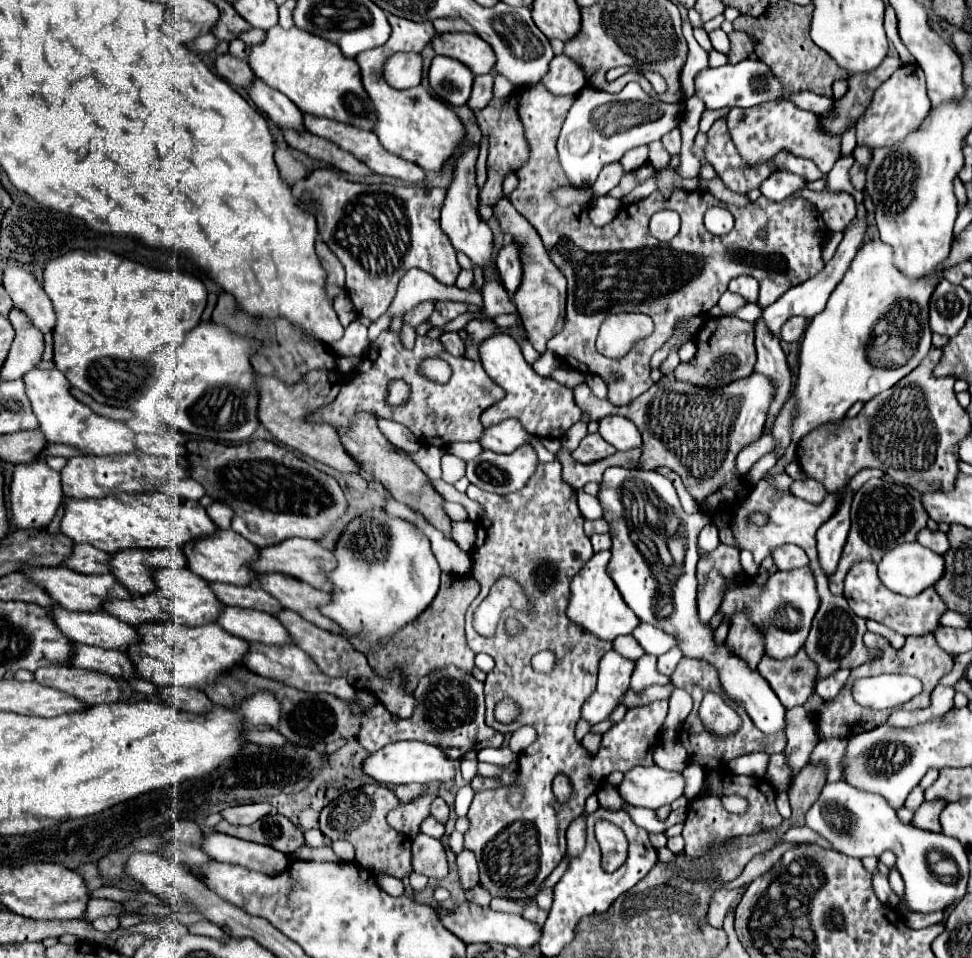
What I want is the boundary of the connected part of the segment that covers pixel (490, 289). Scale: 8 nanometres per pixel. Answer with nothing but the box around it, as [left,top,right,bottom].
[481,280,517,319]

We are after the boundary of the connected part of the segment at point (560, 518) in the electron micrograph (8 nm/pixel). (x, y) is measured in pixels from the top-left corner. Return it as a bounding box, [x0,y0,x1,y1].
[463,460,667,900]

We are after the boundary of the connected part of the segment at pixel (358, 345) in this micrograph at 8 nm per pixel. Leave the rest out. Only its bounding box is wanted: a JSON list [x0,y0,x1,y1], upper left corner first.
[333,320,367,356]

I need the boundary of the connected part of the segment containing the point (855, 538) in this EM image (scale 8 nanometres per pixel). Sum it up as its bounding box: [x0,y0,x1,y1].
[829,478,929,596]

